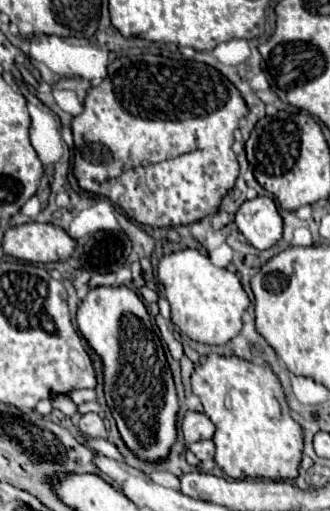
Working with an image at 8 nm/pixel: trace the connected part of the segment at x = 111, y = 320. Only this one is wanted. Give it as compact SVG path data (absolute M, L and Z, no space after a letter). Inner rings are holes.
M96 286L90 288L86 298L80 300L76 322L82 332L82 336L88 340L88 344L94 348L98 356L102 356L104 362L104 394L106 402L112 410L112 416L116 418L120 436L124 438L126 446L144 460L162 460L170 452L170 446L176 440L176 412L178 412L178 398L172 382L172 374L160 344L160 338L156 336L150 316L142 304L142 300L136 296L134 290L126 286Z

